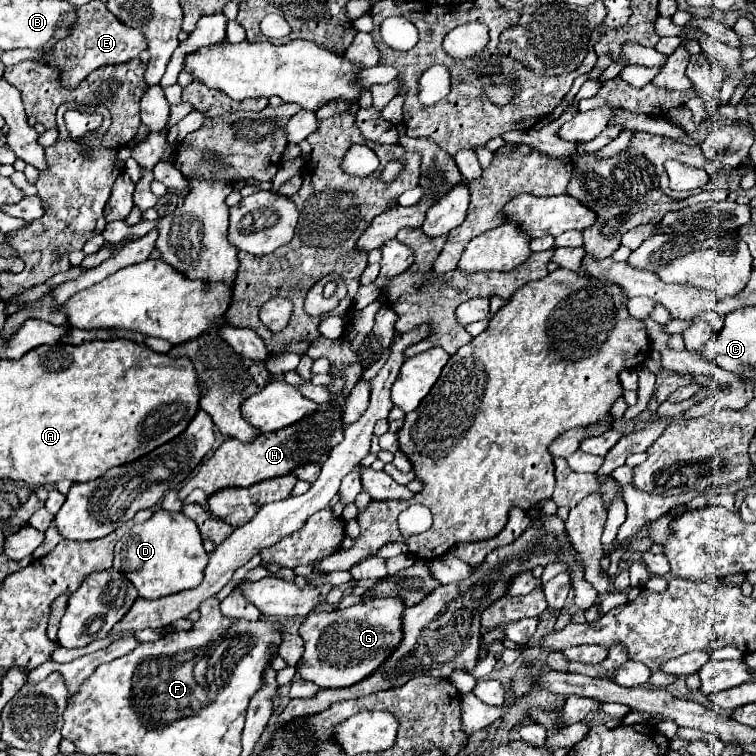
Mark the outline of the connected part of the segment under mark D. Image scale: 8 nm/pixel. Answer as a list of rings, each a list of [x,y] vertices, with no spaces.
[[[156,510],[144,524],[132,526],[114,550],[114,570],[126,574],[126,578],[138,588],[138,594],[146,600],[156,600],[198,586],[204,578],[206,562],[208,554],[202,548],[196,522],[180,512],[166,510]]]

